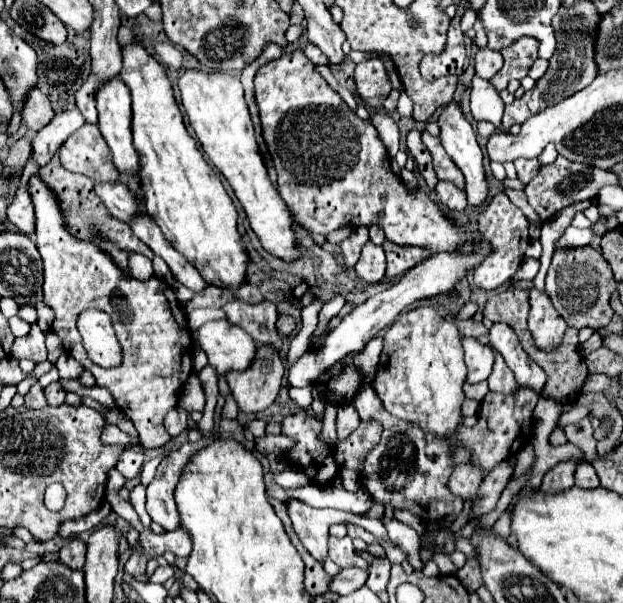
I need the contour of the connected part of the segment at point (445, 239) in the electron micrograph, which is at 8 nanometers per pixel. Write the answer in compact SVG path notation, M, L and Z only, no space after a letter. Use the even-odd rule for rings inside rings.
M285 50L281 58L267 62L255 74L255 98L259 104L259 116L263 126L263 138L269 146L269 154L273 158L277 170L277 190L285 204L291 210L291 216L297 224L307 230L327 236L333 230L343 226L365 226L365 224L381 224L385 222L387 240L399 246L423 246L433 252L451 252L459 244L463 244L465 234L459 226L451 224L441 208L421 190L417 194L409 194L403 182L393 174L391 159L383 144L379 142L379 134L369 120L361 120L357 114L349 110L345 100L333 90L317 68L303 56L301 50ZM383 212L379 220L377 214Z

